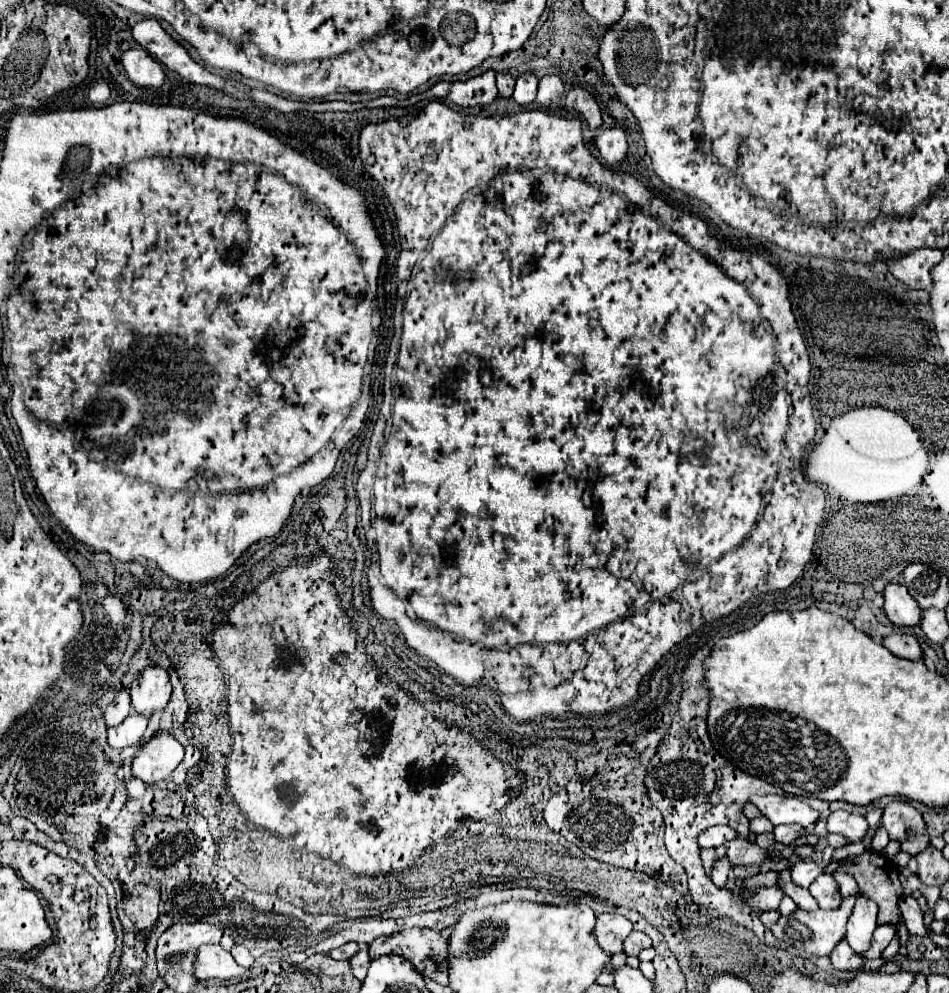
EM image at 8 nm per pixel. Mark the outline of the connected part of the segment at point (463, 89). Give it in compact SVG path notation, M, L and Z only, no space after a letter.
M487 71L479 77L473 77L469 81L439 81L431 89L421 94L420 100L443 99L451 101L459 107L477 107L477 105L489 105L497 99L497 83L495 83L495 71Z

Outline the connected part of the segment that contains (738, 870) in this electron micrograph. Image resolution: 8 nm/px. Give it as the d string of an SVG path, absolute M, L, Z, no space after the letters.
M735 865L733 873L737 879L745 879L745 877L753 877L759 873L759 865Z

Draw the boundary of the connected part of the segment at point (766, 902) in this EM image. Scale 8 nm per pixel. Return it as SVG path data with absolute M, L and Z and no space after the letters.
M776 886L757 887L755 895L749 895L749 891L743 891L743 897L748 906L753 907L755 912L765 912L778 908L780 901L785 896L783 891Z

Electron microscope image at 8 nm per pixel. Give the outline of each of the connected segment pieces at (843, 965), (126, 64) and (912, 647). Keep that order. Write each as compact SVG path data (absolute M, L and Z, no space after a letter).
M847 941L839 942L837 947L832 951L831 963L837 971L843 971L843 973L859 973L863 971L863 959L849 947Z
M129 49L121 55L121 65L127 77L139 87L161 87L165 83L165 71L159 61L155 61L143 49Z
M897 633L897 635L889 635L883 639L883 645L903 657L903 659L923 659L923 649L919 645L919 641L913 637L913 635L903 635L903 633Z

